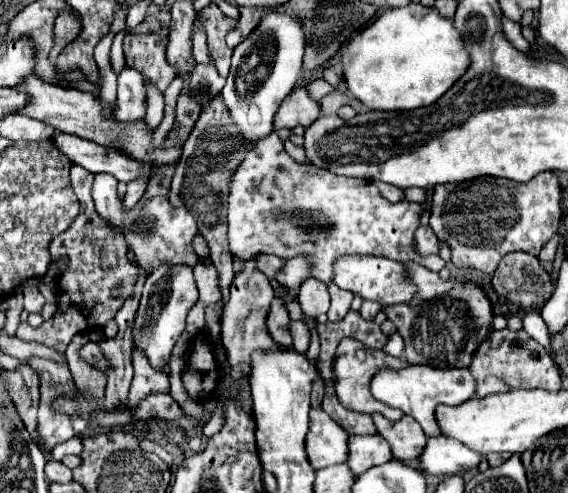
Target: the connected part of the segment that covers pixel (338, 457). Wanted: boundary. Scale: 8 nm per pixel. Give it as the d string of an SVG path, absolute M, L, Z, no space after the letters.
M311 409L305 451L313 469L345 463L347 437L349 435L323 409Z

